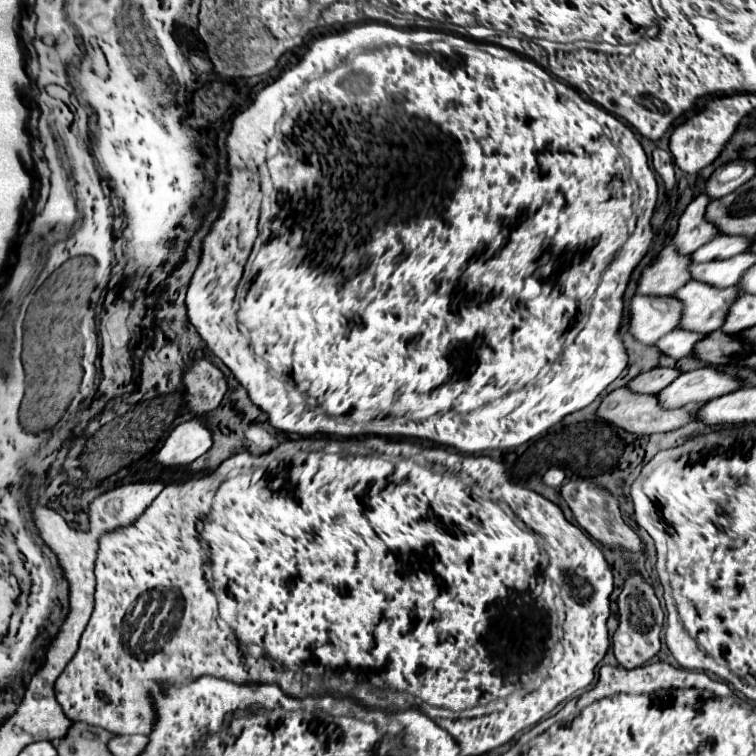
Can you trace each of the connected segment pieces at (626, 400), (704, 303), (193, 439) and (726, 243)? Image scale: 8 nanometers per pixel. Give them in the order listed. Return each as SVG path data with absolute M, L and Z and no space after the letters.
M616 389L612 391L602 405L598 407L598 415L610 423L614 423L620 429L626 429L636 435L652 435L652 433L664 433L674 431L692 419L692 409L700 409L700 405L692 407L680 407L680 409L664 409L660 405L660 397L654 393L632 393L632 389Z
M690 281L674 293L674 297L682 299L684 303L682 327L700 333L712 333L720 329L732 301L736 301L736 295L740 295L738 285L728 289L714 289L714 285Z
M196 415L184 423L180 423L164 441L164 447L154 455L154 459L164 467L176 467L176 465L190 465L196 457L206 453L212 447L212 427L202 415Z
M716 237L708 245L692 253L694 263L704 263L712 259L728 259L738 253L744 253L752 247L752 237Z

